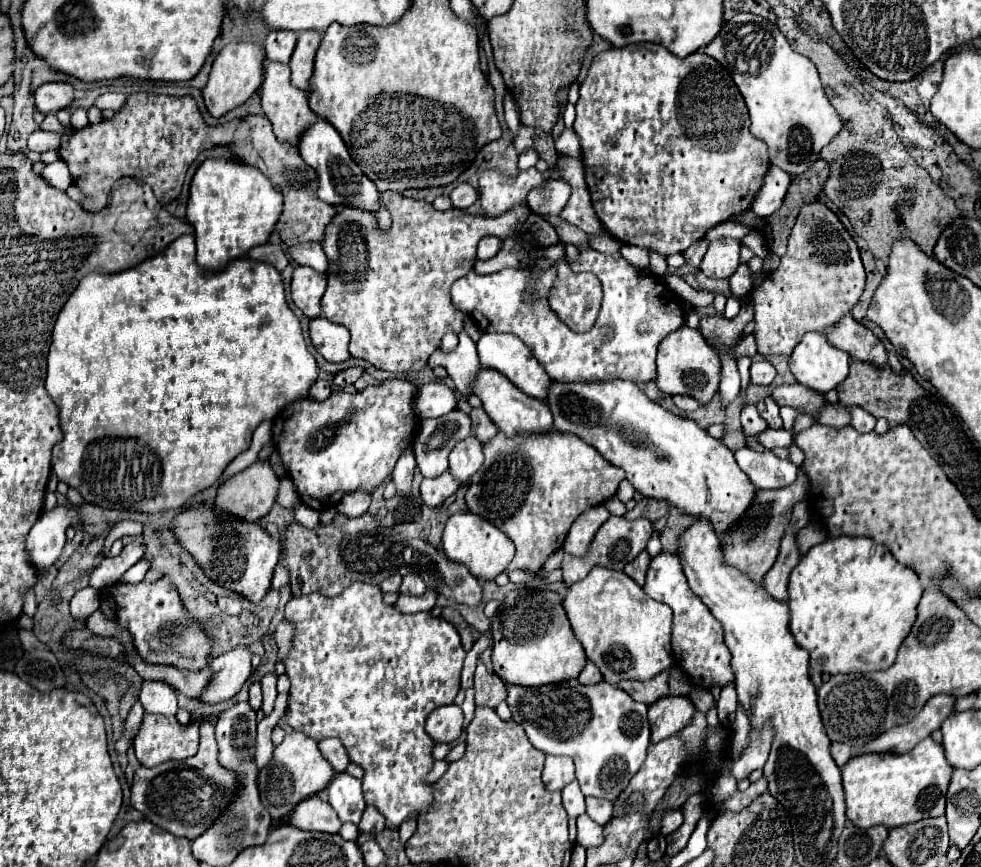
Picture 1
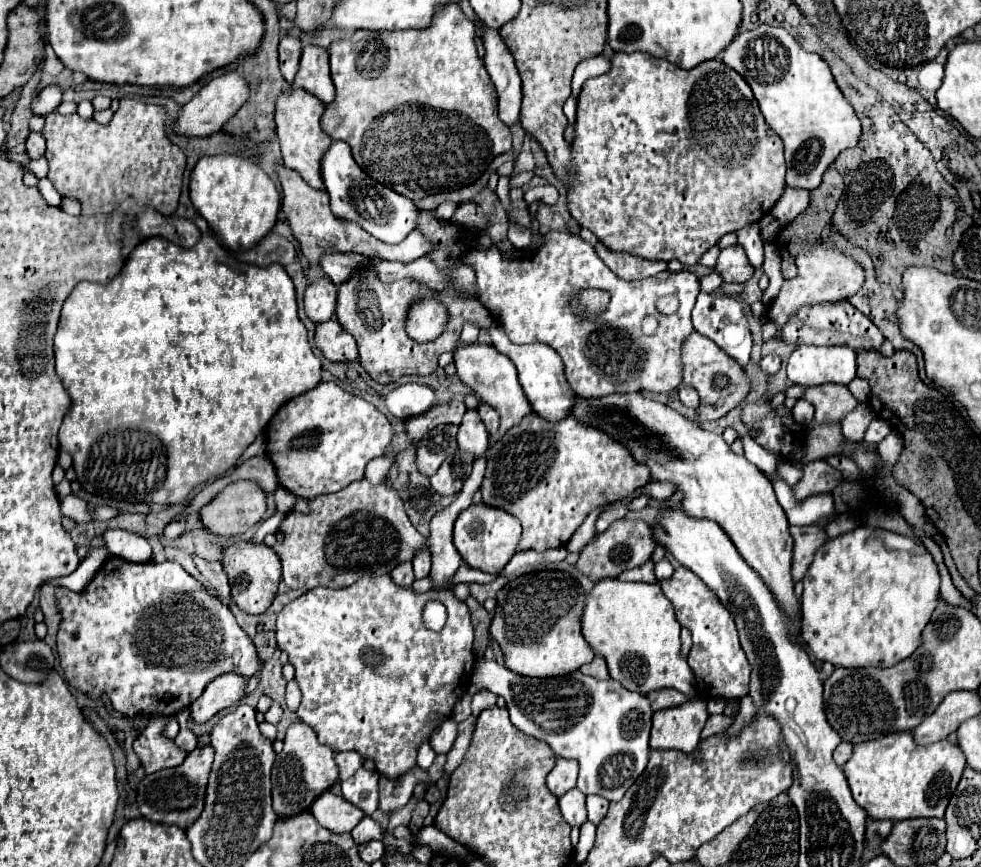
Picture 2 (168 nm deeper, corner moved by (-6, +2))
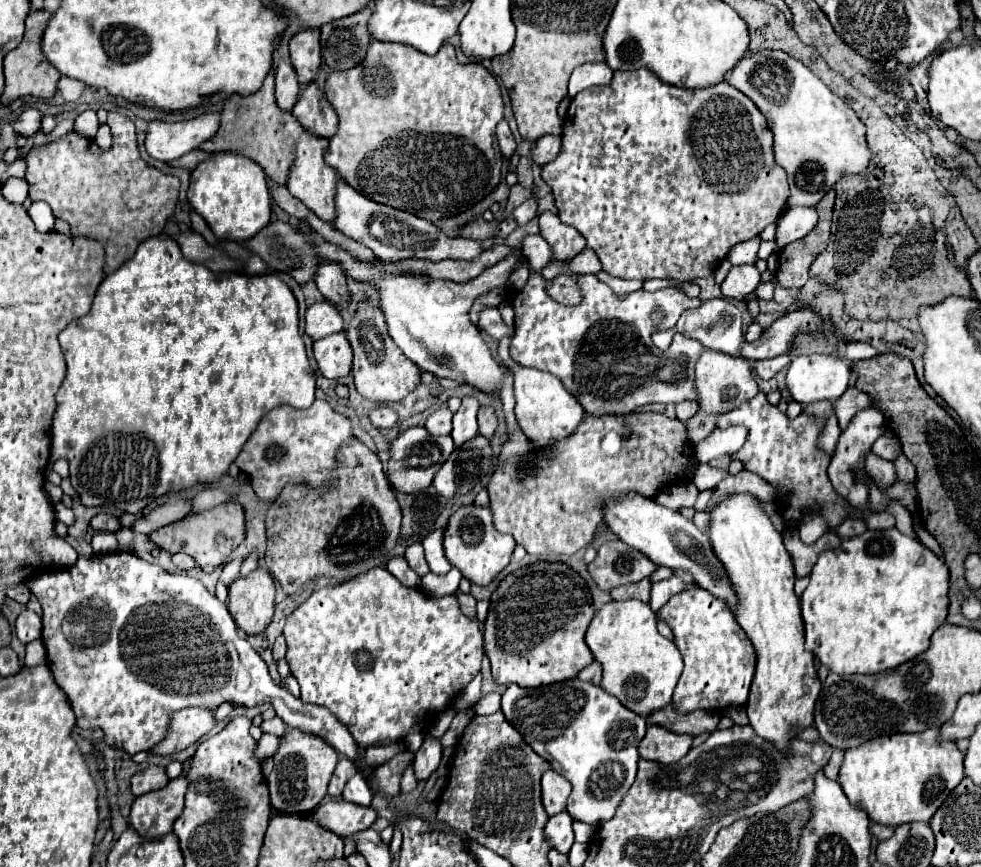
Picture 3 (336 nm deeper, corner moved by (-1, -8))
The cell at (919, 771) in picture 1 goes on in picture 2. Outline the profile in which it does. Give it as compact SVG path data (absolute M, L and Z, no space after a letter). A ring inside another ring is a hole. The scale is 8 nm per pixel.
M909 731L891 733L861 745L853 745L851 759L843 765L851 793L871 819L943 819L961 773L965 769L963 751L947 739L919 747Z

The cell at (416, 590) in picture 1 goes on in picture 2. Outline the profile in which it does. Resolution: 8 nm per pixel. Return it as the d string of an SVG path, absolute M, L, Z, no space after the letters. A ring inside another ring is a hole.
M421 551L421 553L417 553L417 557L413 557L413 571L415 571L415 579L429 577L429 571L431 571L431 553L429 551Z

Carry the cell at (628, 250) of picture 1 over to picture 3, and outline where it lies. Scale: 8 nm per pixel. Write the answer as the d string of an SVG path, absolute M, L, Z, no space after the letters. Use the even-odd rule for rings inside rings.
M600 271L596 277L598 277L602 283L606 283L606 285L608 285L616 295L620 295L620 297L624 297L624 295L628 295L628 293L632 293L632 291L642 289L642 281L626 281L626 279L618 279L618 277L608 275L606 271Z

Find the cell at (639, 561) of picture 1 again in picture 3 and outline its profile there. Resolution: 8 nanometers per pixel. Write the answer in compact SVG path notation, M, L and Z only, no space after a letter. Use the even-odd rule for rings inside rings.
M642 579L638 583L630 583L630 585L622 585L610 591L614 601L624 601L624 599L640 599L644 603L648 603L650 599L650 579Z

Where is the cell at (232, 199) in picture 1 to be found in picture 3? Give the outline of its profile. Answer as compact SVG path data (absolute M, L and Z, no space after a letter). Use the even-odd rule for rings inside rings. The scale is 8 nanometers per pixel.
M232 151L212 153L192 171L188 201L206 219L218 239L232 239L240 243L252 239L262 227L266 227L272 215L272 197L264 169L246 155Z

